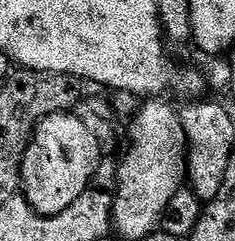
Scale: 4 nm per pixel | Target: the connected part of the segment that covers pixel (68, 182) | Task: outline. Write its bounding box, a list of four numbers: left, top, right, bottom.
[22,113,100,215]

